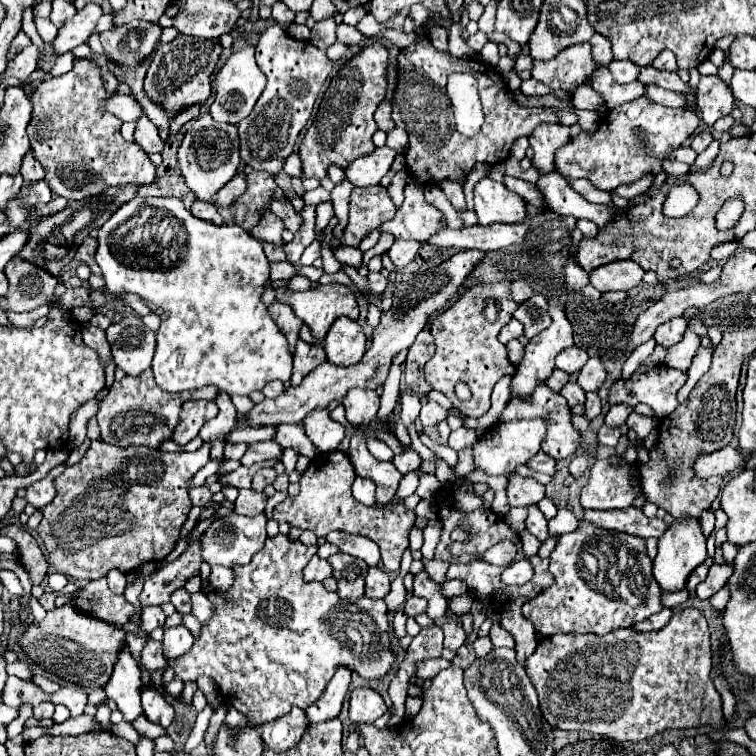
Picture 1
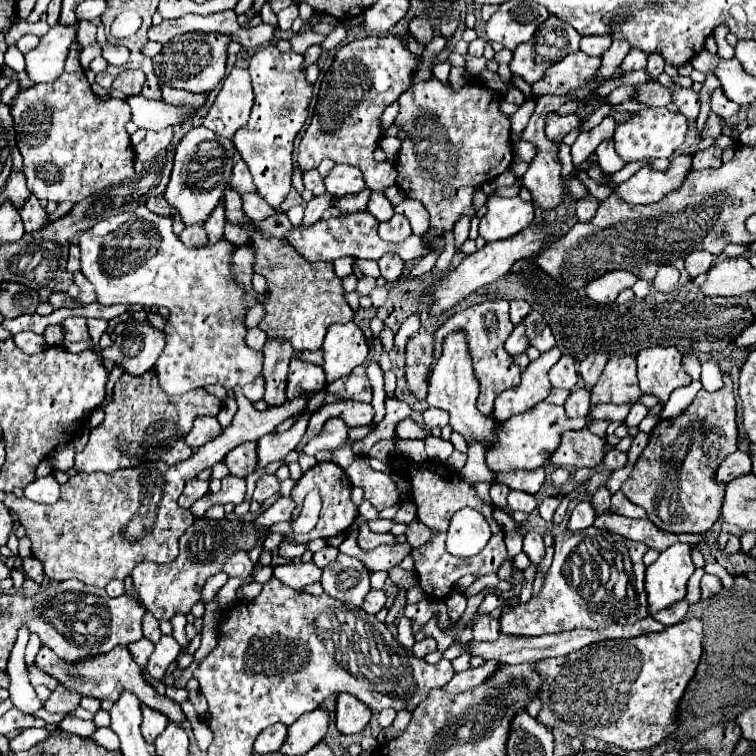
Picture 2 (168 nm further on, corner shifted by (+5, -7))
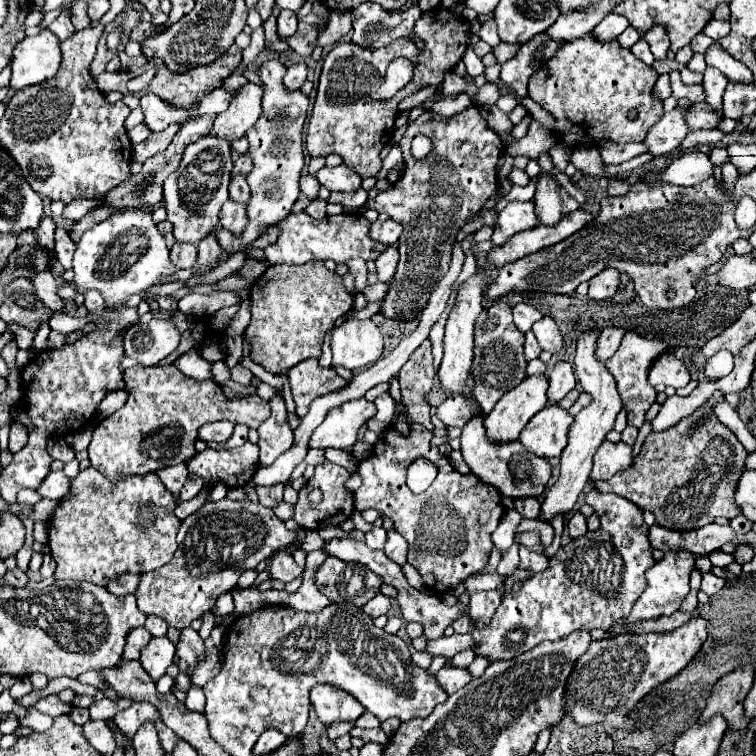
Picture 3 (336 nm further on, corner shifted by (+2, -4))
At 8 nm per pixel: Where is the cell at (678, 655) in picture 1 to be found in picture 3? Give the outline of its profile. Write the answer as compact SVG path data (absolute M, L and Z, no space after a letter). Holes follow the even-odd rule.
M693 618L689 624L675 628L665 634L649 632L649 634L623 634L609 640L591 642L589 650L577 660L567 692L565 692L565 708L567 714L581 724L597 724L607 722L617 728L635 730L637 724L625 712L633 710L633 704L647 696L657 684L673 678L677 672L685 668L699 652L701 644L707 638L705 620Z

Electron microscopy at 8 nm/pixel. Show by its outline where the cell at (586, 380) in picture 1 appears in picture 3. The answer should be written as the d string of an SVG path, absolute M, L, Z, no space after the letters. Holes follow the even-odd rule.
M607 326L601 330L601 336L597 340L597 358L601 362L609 360L617 352L623 334L625 334L625 330L617 328L617 326Z

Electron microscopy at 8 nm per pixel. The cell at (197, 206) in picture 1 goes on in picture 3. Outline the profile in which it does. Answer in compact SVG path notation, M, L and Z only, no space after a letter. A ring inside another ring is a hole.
M175 244L171 248L171 264L175 268L191 268L197 262L197 246L195 244Z

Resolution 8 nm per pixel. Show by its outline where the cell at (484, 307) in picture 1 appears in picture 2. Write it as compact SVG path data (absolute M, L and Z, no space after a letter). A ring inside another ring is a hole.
M488 299L478 305L470 305L468 309L454 313L448 317L436 331L434 331L434 363L442 357L442 343L444 339L454 331L460 331L466 335L466 343L470 349L472 365L474 365L474 375L480 381L480 395L478 395L478 411L484 415L490 415L494 409L494 399L520 383L520 367L512 363L512 357L506 355L504 351L504 341L506 335L514 329L510 317L508 317L508 301L506 299Z

